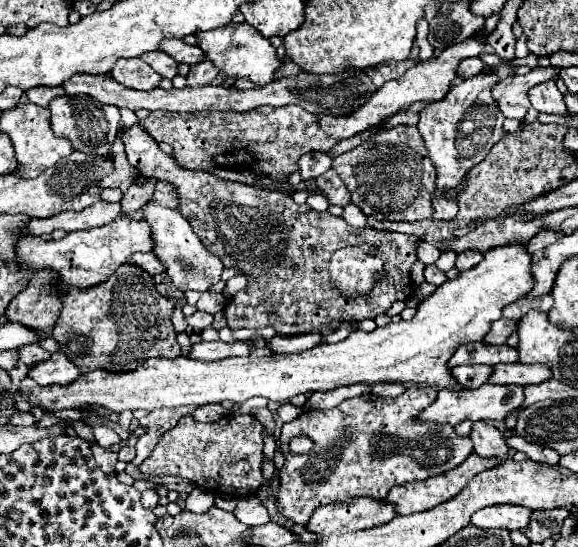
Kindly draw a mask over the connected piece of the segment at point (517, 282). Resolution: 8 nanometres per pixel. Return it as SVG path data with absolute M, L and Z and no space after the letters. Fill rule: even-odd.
M502 245L484 253L484 261L476 267L462 271L456 279L436 287L436 291L418 305L414 319L388 323L374 331L352 331L344 341L324 343L310 351L296 355L270 355L270 357L228 357L212 363L198 363L192 359L148 359L134 371L110 373L96 369L82 373L70 385L38 385L30 375L20 383L18 395L24 397L32 407L46 411L74 409L98 405L112 413L124 409L158 409L158 407L180 407L180 405L206 405L222 403L230 399L242 403L250 397L266 397L270 401L288 401L298 393L334 391L342 385L354 383L418 383L438 389L462 391L464 387L452 377L448 359L464 343L482 341L490 323L500 319L502 309L516 299L524 297L532 287L530 275L532 257L524 245Z

